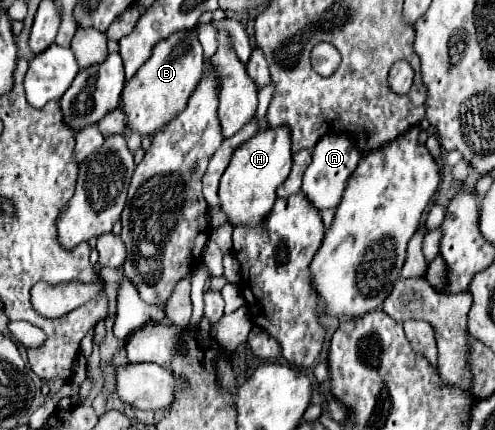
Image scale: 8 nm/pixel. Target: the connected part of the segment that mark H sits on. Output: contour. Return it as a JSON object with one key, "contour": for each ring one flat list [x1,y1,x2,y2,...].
{"contour":[[287,125,267,127,233,151,231,161,219,183,219,199,231,225,257,225,267,217,275,203,277,187,291,173,291,157,293,153]]}

